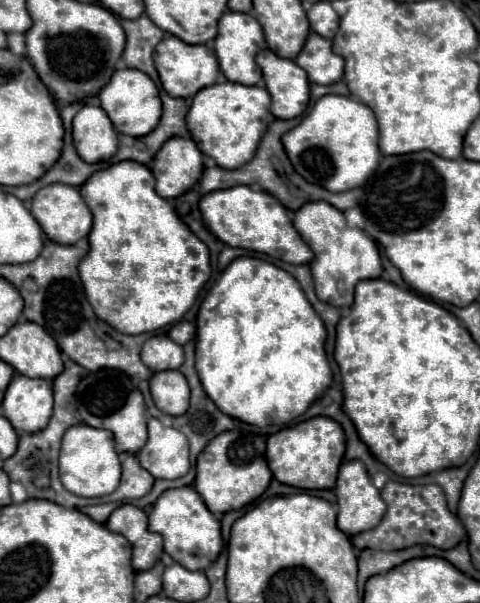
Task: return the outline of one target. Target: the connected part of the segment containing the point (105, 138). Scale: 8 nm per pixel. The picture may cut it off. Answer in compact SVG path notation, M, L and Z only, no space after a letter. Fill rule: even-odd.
M84 105L72 121L72 137L78 155L86 163L110 161L118 151L116 131L102 107Z

